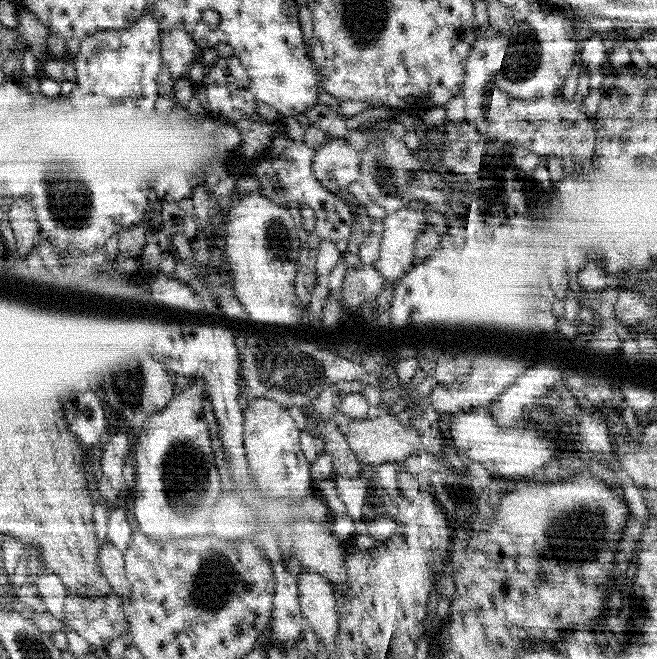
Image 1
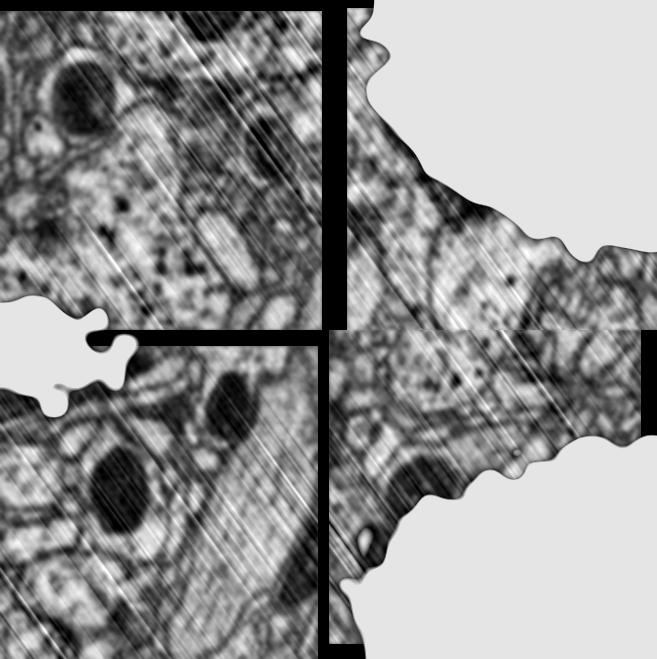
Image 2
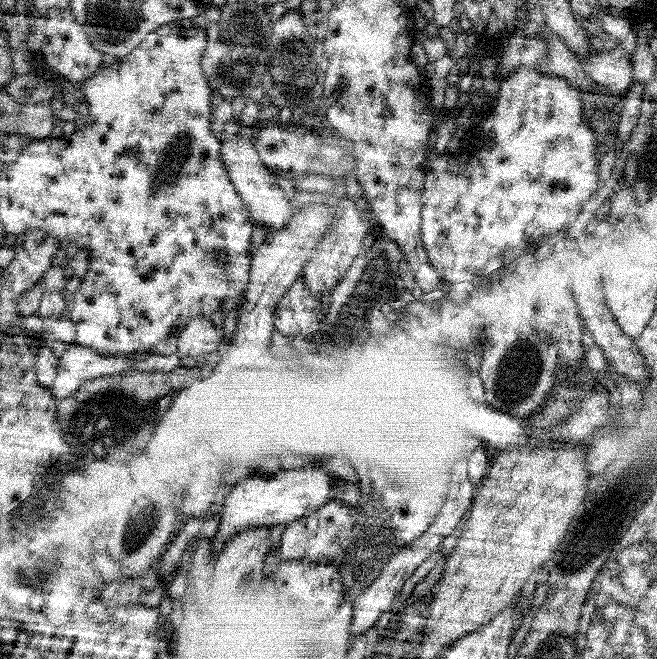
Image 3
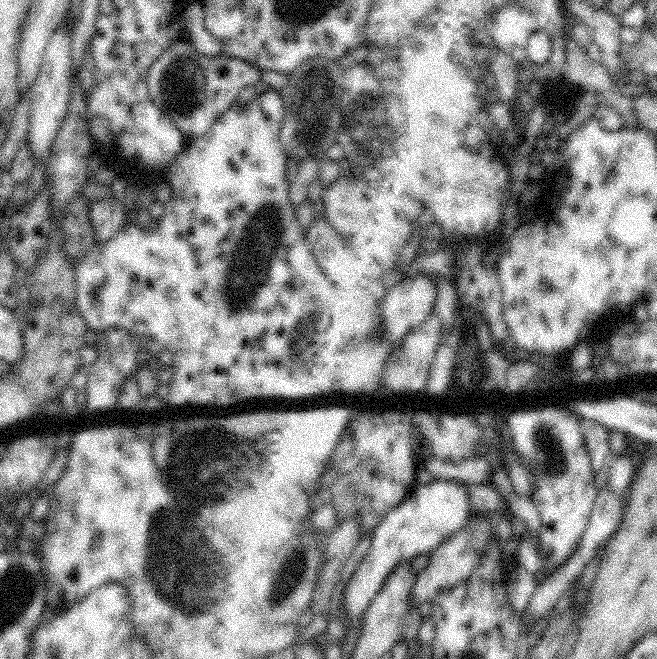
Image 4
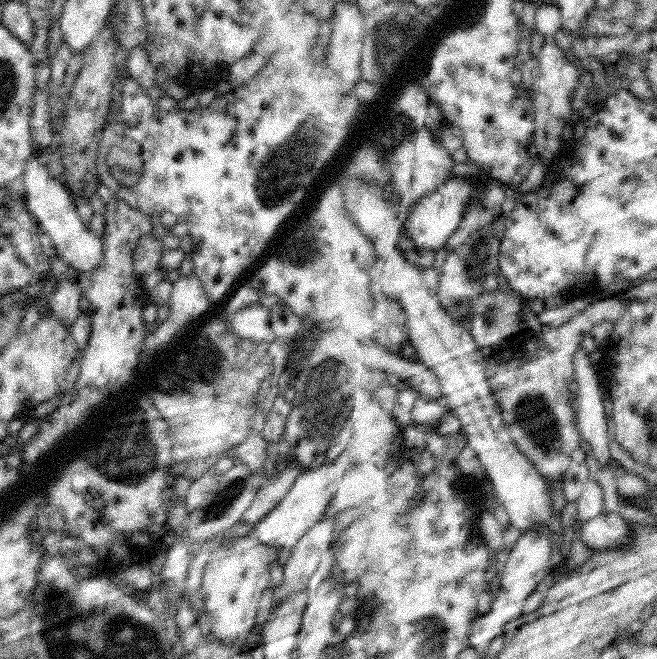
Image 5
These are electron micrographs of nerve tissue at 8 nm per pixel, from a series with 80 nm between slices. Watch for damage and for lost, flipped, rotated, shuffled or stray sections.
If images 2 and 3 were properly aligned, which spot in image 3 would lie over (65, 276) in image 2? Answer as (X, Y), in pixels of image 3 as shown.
(83, 188)

